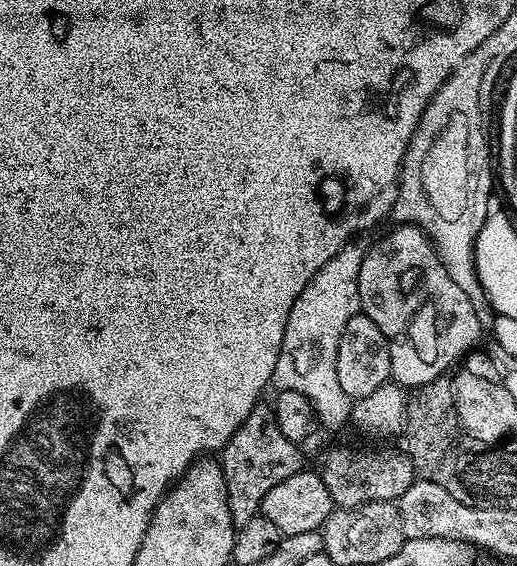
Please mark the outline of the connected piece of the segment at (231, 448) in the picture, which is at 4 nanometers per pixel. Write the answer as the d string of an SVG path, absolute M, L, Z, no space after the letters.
M258 404L248 419L244 419L244 423L220 451L224 483L228 487L228 511L235 526L259 516L264 495L268 495L276 483L284 483L284 479L303 472L302 453L298 449L301 448L296 442L280 431L280 423L276 423L276 415L269 404Z

